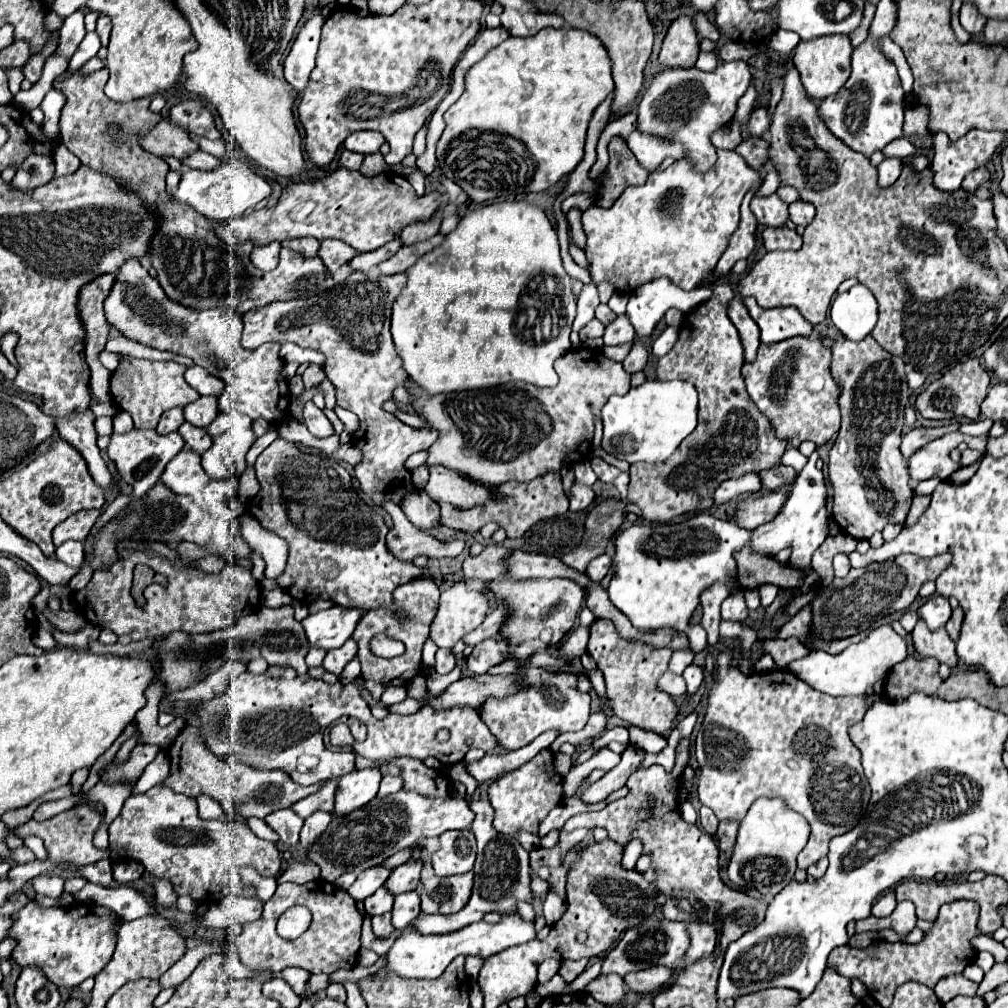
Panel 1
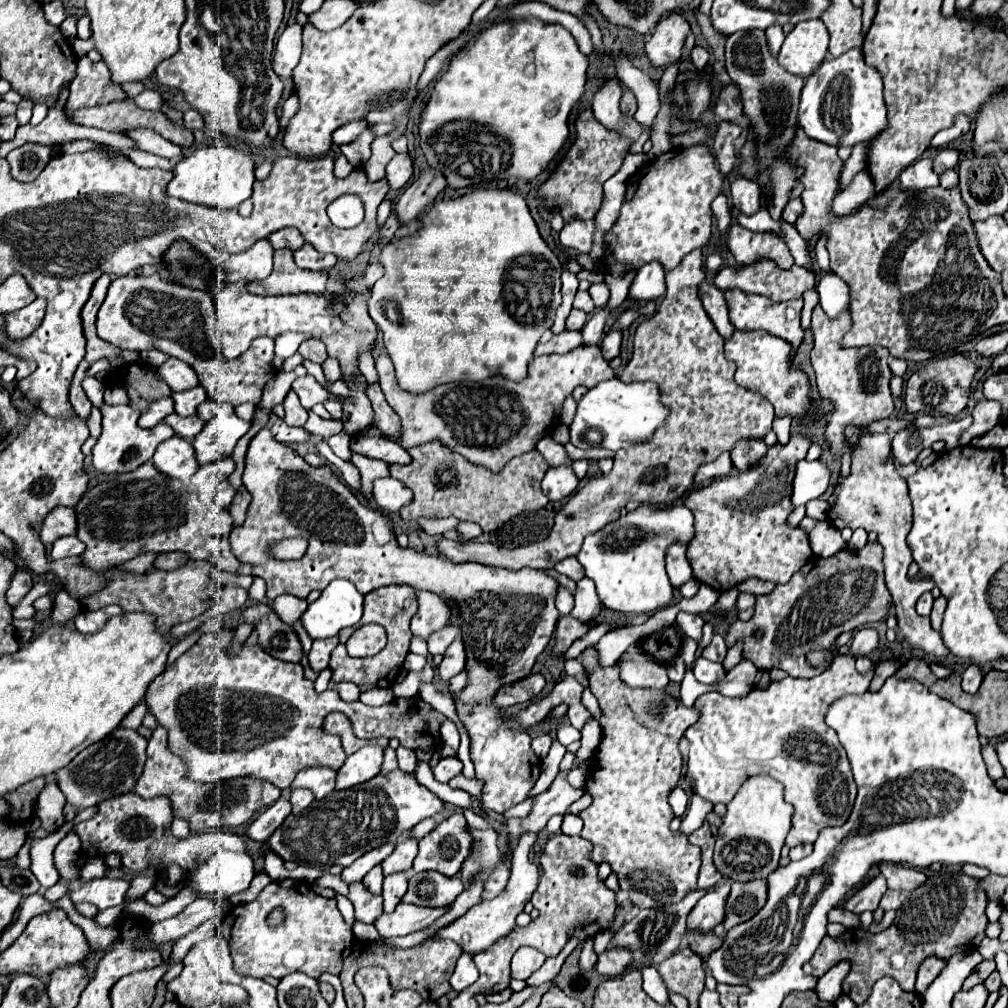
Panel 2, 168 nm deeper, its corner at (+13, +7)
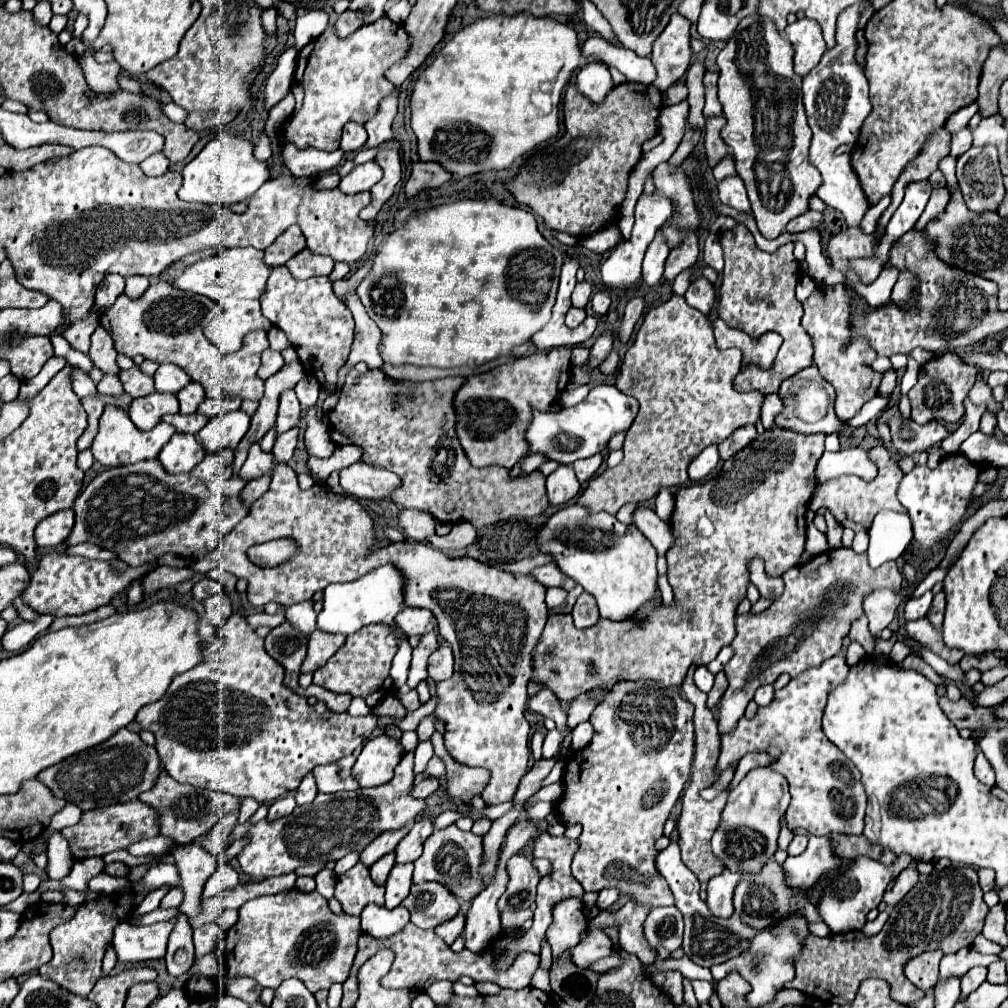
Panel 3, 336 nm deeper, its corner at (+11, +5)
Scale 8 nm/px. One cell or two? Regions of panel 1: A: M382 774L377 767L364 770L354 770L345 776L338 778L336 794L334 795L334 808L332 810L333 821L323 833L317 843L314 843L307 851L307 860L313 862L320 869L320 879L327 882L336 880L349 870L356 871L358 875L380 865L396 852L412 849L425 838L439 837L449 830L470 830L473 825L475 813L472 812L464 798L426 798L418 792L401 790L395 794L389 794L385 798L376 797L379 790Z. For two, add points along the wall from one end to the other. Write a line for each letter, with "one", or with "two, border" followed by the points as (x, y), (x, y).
A: two, border (376, 797), (373, 797), (349, 813), (333, 817)

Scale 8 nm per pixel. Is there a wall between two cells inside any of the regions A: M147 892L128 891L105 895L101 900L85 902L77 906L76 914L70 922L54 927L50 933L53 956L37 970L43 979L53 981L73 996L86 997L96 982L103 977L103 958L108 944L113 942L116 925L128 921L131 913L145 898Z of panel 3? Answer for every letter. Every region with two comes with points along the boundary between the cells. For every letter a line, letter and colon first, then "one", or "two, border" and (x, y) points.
A: one

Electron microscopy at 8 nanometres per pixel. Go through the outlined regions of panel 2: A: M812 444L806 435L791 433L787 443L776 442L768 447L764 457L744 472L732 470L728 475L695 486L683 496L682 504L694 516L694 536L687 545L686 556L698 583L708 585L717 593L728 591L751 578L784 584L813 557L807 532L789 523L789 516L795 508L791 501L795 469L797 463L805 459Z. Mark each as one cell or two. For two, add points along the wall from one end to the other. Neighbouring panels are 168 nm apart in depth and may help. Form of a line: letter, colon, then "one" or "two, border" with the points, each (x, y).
A: one

